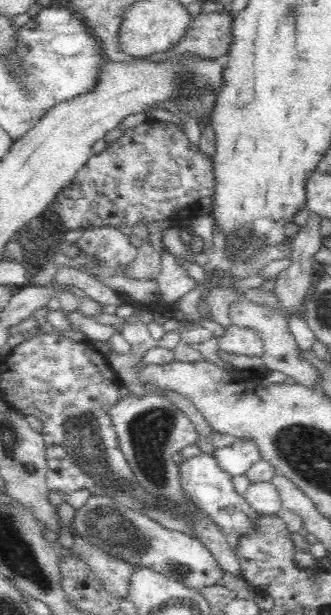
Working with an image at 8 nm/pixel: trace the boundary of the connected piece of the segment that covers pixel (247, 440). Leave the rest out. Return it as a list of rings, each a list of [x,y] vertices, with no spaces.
[[[235,437],[231,445],[215,449],[212,455],[216,457],[221,469],[232,476],[245,474],[251,465],[262,458],[254,437]]]

